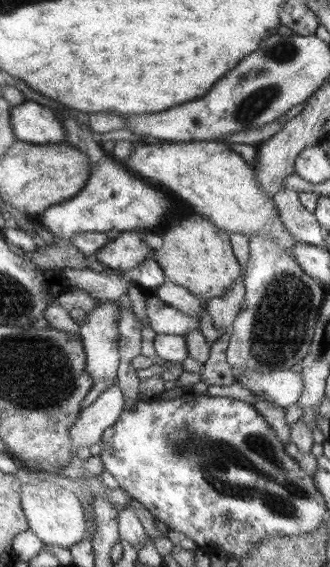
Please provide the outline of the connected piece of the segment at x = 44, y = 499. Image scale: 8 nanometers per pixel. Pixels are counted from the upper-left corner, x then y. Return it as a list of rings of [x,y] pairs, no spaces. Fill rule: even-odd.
[[[36,479],[31,483],[21,483],[20,502],[29,523],[29,531],[36,534],[44,545],[69,549],[86,539],[87,521],[84,514],[84,500],[77,498],[73,492],[65,490],[56,483]]]

